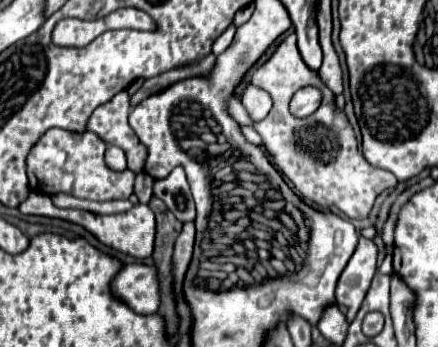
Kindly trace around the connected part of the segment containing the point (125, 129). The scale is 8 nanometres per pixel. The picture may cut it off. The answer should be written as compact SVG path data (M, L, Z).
M122 90L108 104L102 104L94 110L88 120L88 130L96 132L106 144L118 146L128 156L128 168L132 172L144 172L146 146L134 136L134 130L128 124L130 114L130 94Z

